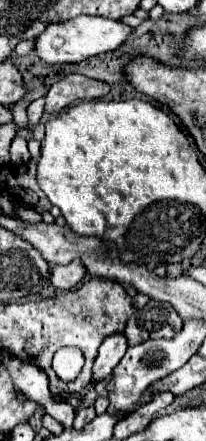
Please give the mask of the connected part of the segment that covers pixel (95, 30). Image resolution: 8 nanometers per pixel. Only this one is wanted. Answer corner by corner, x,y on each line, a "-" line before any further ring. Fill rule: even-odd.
76,16
66,22
50,24
38,38
36,38
36,54
46,64
70,64
70,62
82,62
86,58
92,58
102,52
112,52
120,48
126,38
134,32
132,26
124,24
122,20
112,18
100,18
100,16

